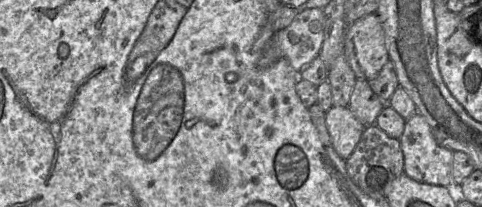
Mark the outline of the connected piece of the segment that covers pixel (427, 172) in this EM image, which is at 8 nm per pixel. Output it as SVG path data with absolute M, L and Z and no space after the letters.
M415 113L407 119L399 140L404 156L404 173L408 177L421 183L452 188L453 151L436 142L430 126L423 116Z

